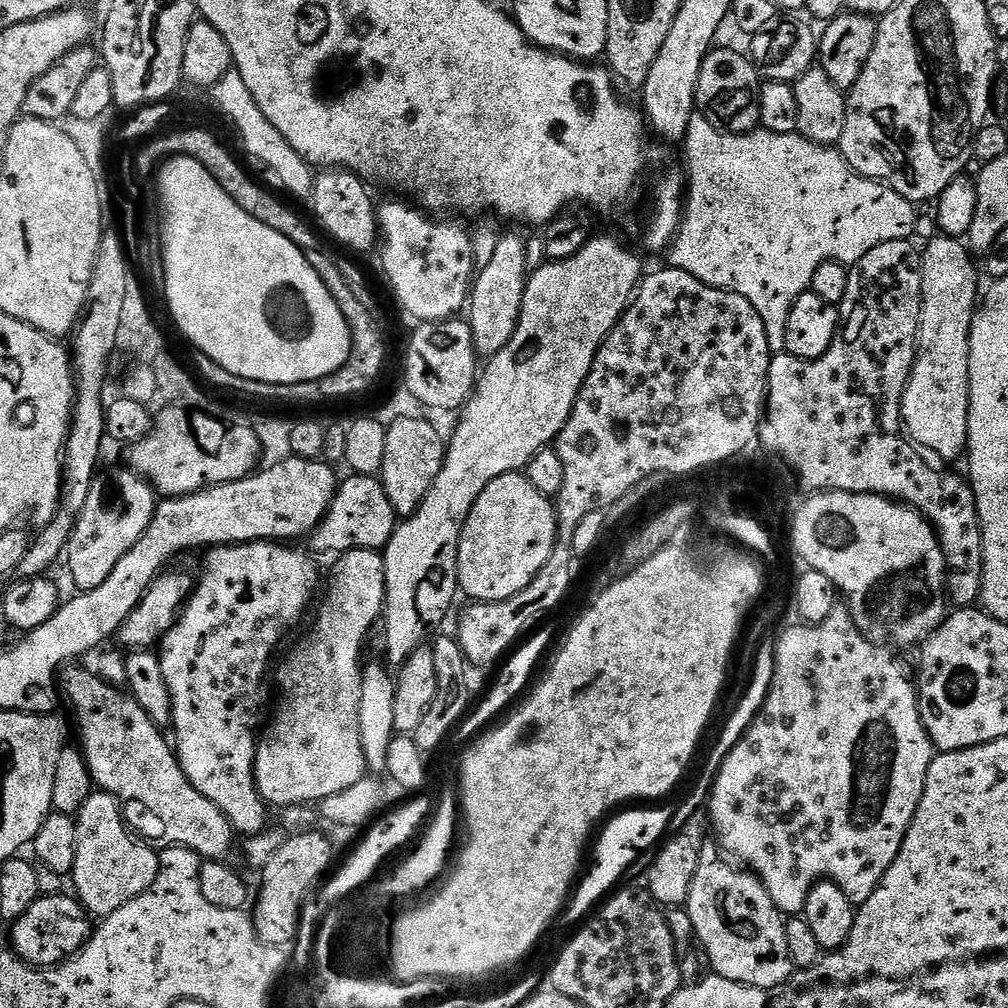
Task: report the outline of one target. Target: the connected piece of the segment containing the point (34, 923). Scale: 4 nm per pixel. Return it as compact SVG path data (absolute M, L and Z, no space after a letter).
M41 894L11 925L11 951L34 968L51 968L76 955L94 931L90 913L72 894Z

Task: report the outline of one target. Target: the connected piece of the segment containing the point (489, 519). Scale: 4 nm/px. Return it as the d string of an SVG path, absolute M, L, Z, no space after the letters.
M508 472L505 476L494 478L482 490L474 502L470 514L464 523L458 546L459 591L469 596L472 602L484 601L488 604L514 598L530 586L532 579L542 570L556 544L556 510L553 501L547 496L538 494L530 486L527 475L520 472Z

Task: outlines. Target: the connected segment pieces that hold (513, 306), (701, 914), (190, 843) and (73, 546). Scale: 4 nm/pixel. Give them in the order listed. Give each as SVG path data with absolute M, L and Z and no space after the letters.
M501 235L490 262L479 269L470 289L470 299L466 305L466 319L472 331L477 357L497 356L514 334L520 317L524 285L527 284L530 275L525 241L524 236Z
M712 844L701 847L686 905L688 920L712 963L711 971L730 978L730 982L765 990L779 989L791 980L794 971L786 946L785 917L774 906L774 898L770 898L755 872L737 866Z
M83 666L69 667L63 673L62 688L63 684L72 699L72 712L76 715L76 728L80 731L78 744L88 763L93 785L99 791L109 792L125 805L141 804L156 819L152 828L142 833L143 839L148 842L165 840L165 845L189 848L205 861L227 861L227 856L232 852L232 836L234 837L232 823L228 821L226 814L222 814L222 810L218 810L218 806L214 806L214 802L210 802L210 798L202 798L202 794L198 794L198 790L190 786L186 774L180 769L173 745L164 741L165 733L157 728L146 710L138 706L136 699L117 685L100 680Z
M127 466L95 477L66 549L68 572L80 592L94 590L102 586L106 578L110 578L110 570L118 566L122 554L126 554L126 550L130 550L134 542L142 538L146 526L150 526L157 503L156 489Z

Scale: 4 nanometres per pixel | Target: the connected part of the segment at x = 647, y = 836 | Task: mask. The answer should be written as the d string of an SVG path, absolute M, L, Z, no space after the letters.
M630 810L622 814L617 814L615 813L605 823L605 826L607 826L599 836L594 852L596 863L593 864L585 876L582 884L580 885L579 883L577 885L573 898L569 901L565 909L564 918L567 918L570 922L578 921L598 900L601 899L600 901L603 901L605 899L604 894L607 893L606 895L609 895L613 891L612 886L625 874L627 868L635 862L640 854L650 849L659 840L660 835L664 832L662 827L665 826L666 828L668 824L668 814L665 814L662 810Z

